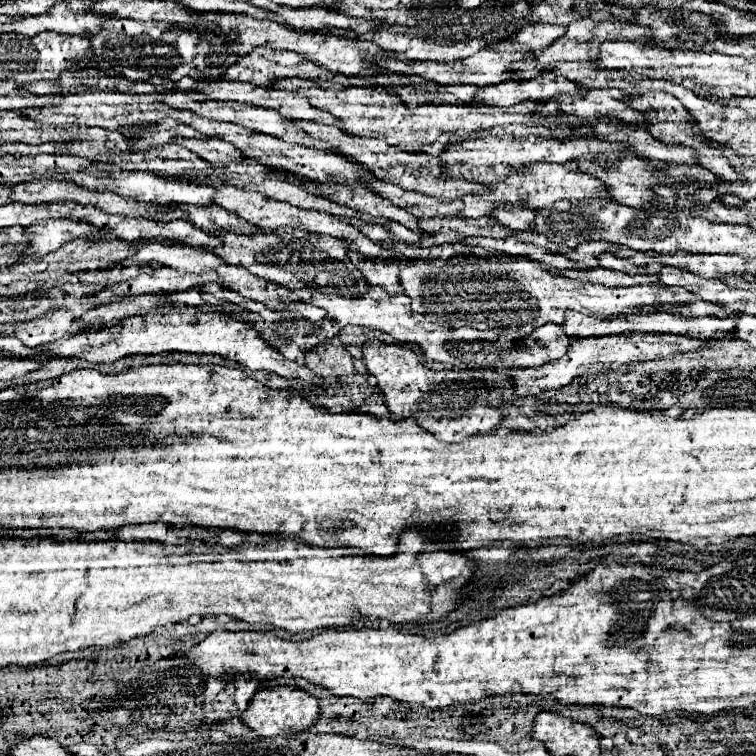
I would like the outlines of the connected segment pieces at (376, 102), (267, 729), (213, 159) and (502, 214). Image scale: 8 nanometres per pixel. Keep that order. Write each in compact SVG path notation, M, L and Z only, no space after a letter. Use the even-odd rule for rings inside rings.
M300 78L282 79L274 81L271 88L285 90L292 93L306 94L309 103L323 111L328 111L344 123L345 131L360 137L380 138L385 137L385 141L390 146L400 146L400 150L406 152L420 152L426 144L432 143L438 135L449 134L451 139L457 142L464 140L473 131L487 130L499 122L497 114L478 113L478 109L462 105L420 105L420 107L404 107L398 97L390 95L384 90L375 89L370 92L366 87L350 87L339 94L325 91L311 80ZM348 93L348 103L341 103L341 98L346 100Z
M272 687L268 691L254 693L252 701L248 703L240 719L260 737L276 737L276 735L288 735L292 731L304 731L318 721L318 699L298 687Z
M176 137L176 143L178 145L184 145L186 149L196 153L198 157L202 157L204 161L210 161L214 165L224 165L224 163L230 163L234 161L234 147L226 141L216 141L214 138L197 139Z
M498 207L498 209L490 211L488 217L492 217L494 221L498 221L498 225L502 225L504 229L510 229L510 231L526 231L526 229L530 229L530 225L534 221L534 213L530 215L530 211L510 209L510 207Z

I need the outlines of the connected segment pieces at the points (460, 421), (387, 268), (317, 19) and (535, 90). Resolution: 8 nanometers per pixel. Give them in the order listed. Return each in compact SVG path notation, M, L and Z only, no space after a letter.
M368 339L362 345L364 363L370 375L376 377L378 387L384 395L384 403L390 409L394 421L414 419L424 431L432 433L440 441L458 443L470 435L484 435L494 431L500 425L500 409L490 407L480 397L458 397L456 383L449 381L447 371L426 369L418 355L404 345L384 345Z
M370 261L370 267L366 269L366 273L362 273L364 279L368 279L368 285L378 285L382 289L386 289L388 293L400 293L402 287L400 287L400 281L398 281L398 263L376 263L376 261Z
M280 7L278 15L282 15L286 23L296 31L312 31L312 29L322 29L322 27L336 27L336 29L350 27L356 35L362 35L368 29L374 29L378 25L378 21L364 21L362 18L348 17L338 11L326 11L318 7L314 9Z
M542 73L528 81L506 81L500 85L488 85L478 89L468 105L488 105L488 107L512 107L520 101L542 101L558 93L584 93L580 85L554 75Z

